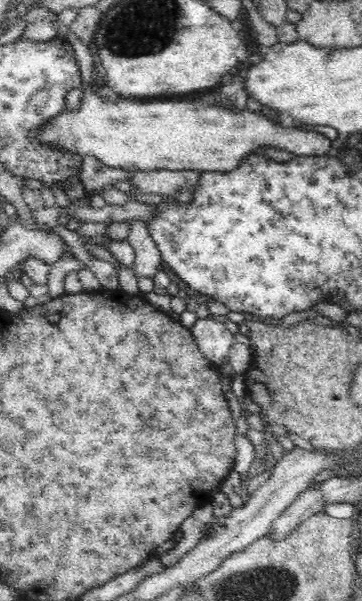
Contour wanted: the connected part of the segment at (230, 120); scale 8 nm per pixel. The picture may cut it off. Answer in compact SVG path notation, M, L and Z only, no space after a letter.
M69 29L66 40L72 43L74 55L82 76L83 100L75 111L65 109L50 120L36 136L43 144L67 148L81 154L93 155L104 165L128 171L185 169L205 172L233 171L249 153L260 153L263 148L285 149L296 156L317 156L337 143L317 131L284 129L280 124L248 108L243 111L225 107L225 103L199 103L199 101L149 101L137 103L118 99L111 102L90 89L97 75L98 61L94 47L85 44Z

